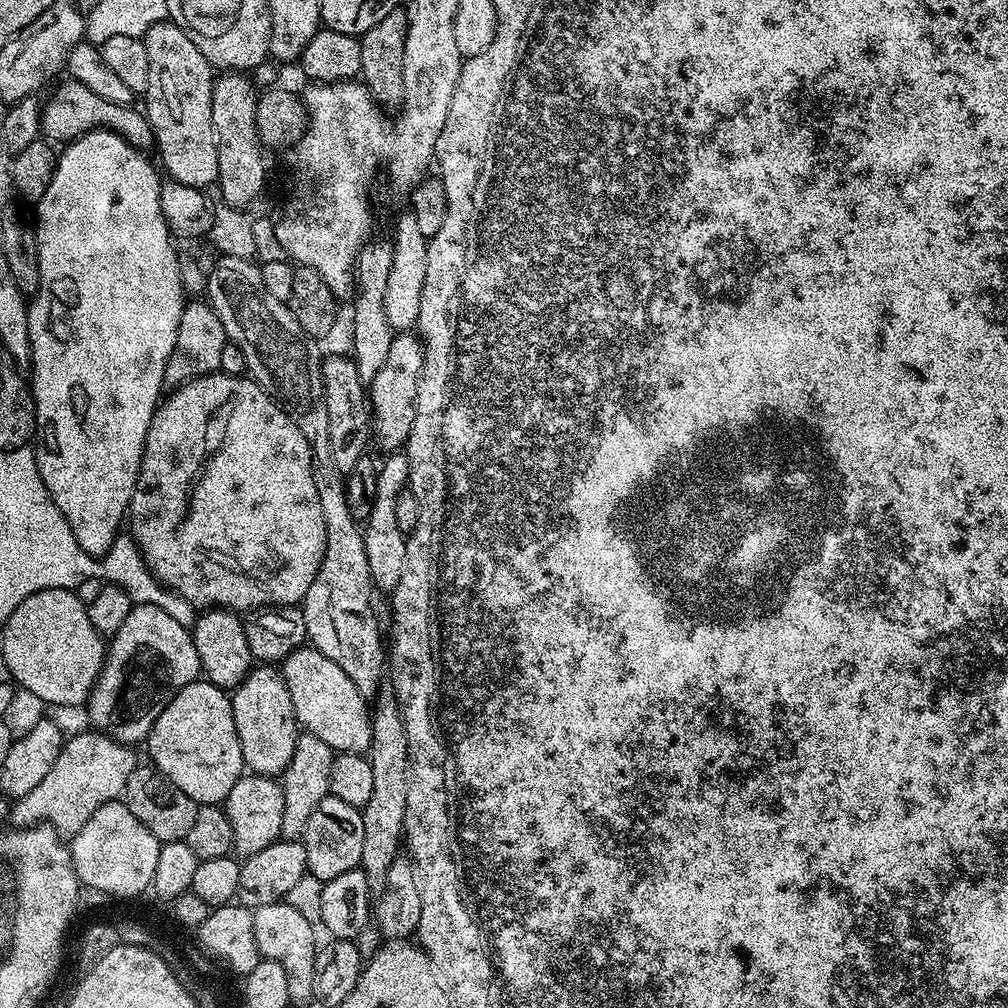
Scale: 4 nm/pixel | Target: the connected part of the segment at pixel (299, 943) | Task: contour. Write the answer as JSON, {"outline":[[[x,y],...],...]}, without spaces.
{"outline":[[[287,902],[262,906],[252,912],[254,922],[254,942],[258,942],[258,950],[265,960],[278,962],[282,970],[286,970],[286,986],[290,988],[290,1001],[293,1005],[309,1003],[312,1000],[311,978],[314,975],[314,962],[318,949],[318,941],[314,933],[314,925],[306,922],[294,906]]]}

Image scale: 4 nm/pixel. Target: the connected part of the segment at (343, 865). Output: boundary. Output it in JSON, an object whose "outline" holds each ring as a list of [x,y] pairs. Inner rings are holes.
{"outline":[[[329,795],[318,802],[314,814],[310,814],[310,822],[306,822],[306,830],[302,843],[306,850],[308,863],[307,875],[322,881],[338,878],[338,874],[355,872],[360,868],[362,858],[362,818],[361,809],[350,806],[350,802],[342,802],[342,798]]]}

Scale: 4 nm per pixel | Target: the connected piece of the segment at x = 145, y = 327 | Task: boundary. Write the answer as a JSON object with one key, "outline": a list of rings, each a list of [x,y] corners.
{"outline":[[[97,128],[79,136],[67,145],[68,148],[56,157],[56,167],[40,200],[35,201],[36,224],[36,257],[40,271],[40,287],[28,304],[28,325],[30,326],[30,350],[32,358],[30,369],[30,387],[32,401],[36,403],[36,435],[34,451],[38,462],[38,474],[42,474],[42,482],[52,495],[52,501],[62,510],[70,530],[74,530],[74,538],[78,538],[78,546],[91,556],[97,558],[107,556],[110,546],[121,531],[120,523],[125,523],[126,513],[132,503],[132,495],[136,489],[136,480],[140,476],[140,463],[144,457],[146,434],[150,430],[150,422],[158,405],[161,403],[160,388],[165,387],[164,371],[166,362],[174,350],[176,331],[180,315],[186,303],[184,281],[180,278],[181,261],[176,260],[176,252],[172,249],[173,237],[168,224],[160,214],[161,173],[157,165],[147,160],[141,149],[129,144],[116,132],[107,128]]]}

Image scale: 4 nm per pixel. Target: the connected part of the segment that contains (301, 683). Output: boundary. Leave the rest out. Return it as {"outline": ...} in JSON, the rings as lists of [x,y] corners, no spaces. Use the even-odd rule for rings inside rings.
{"outline":[[[296,648],[282,662],[282,675],[294,702],[297,725],[330,746],[333,753],[367,753],[372,745],[372,722],[366,697],[346,678],[346,670],[338,662],[330,662],[317,648]]]}

